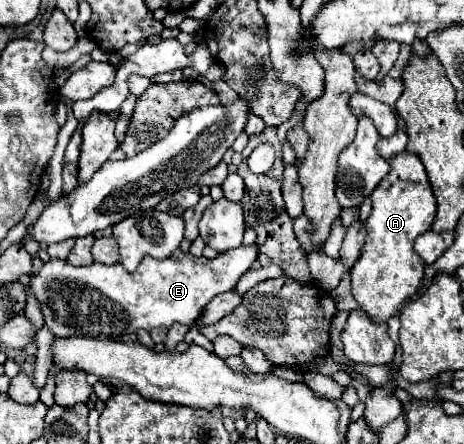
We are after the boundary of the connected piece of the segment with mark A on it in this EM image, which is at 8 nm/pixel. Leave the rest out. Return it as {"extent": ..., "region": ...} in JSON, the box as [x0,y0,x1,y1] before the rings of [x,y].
{"extent":[350,151,436,323],"region":[[[402,151],[390,159],[390,171],[372,191],[372,213],[366,221],[366,243],[356,265],[350,269],[352,295],[372,321],[386,323],[398,313],[398,307],[418,291],[424,261],[412,249],[414,239],[432,227],[436,215],[436,199],[418,155]]]}

